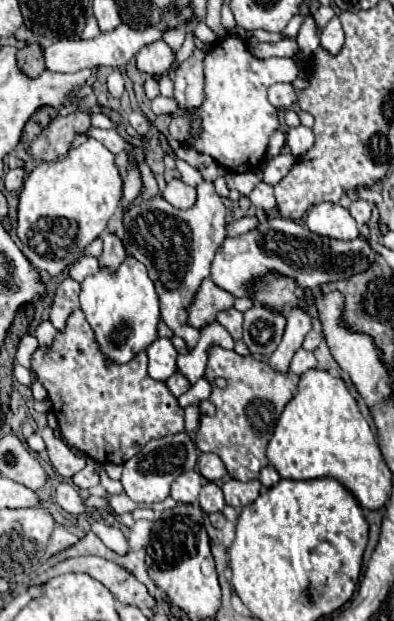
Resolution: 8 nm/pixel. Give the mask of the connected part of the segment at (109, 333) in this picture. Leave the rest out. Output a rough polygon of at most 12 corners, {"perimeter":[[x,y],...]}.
{"perimeter":[[130,255],[82,281],[102,353],[130,361],[158,337],[160,301]]}

